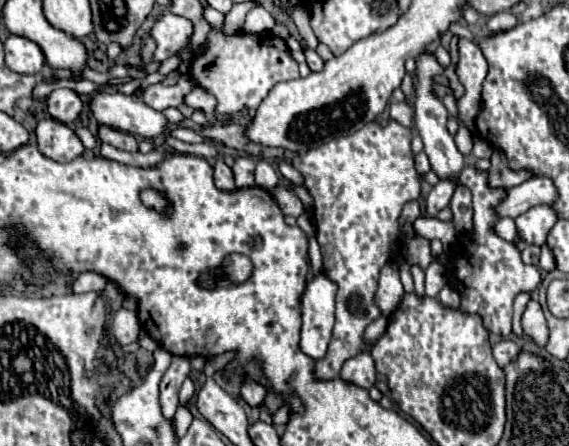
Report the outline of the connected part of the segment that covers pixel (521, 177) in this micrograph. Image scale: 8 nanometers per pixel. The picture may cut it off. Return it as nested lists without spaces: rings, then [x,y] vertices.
[[[494,150],[490,162],[492,162],[488,168],[488,186],[490,188],[506,188],[508,190],[530,178],[530,174],[514,174],[506,166],[506,156],[498,154],[498,150]]]

